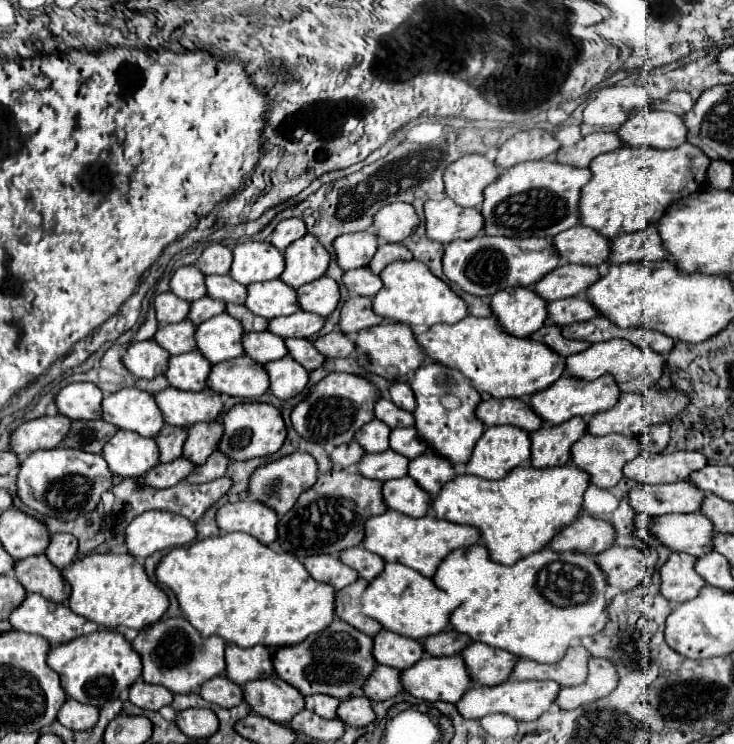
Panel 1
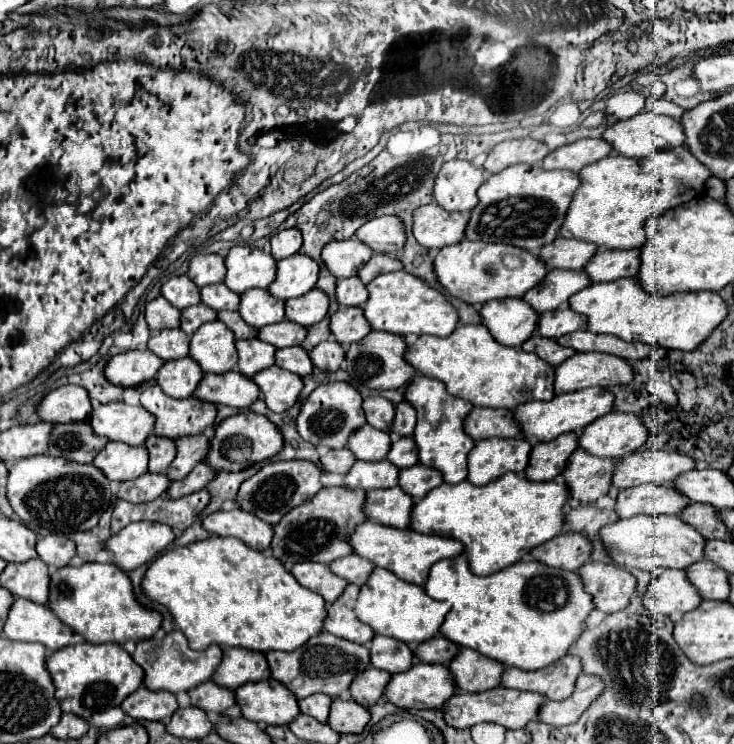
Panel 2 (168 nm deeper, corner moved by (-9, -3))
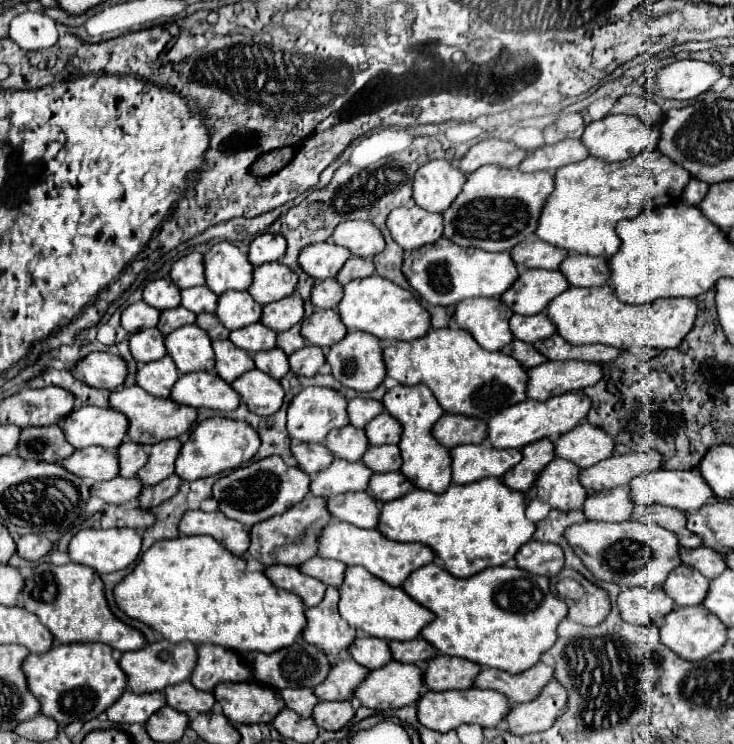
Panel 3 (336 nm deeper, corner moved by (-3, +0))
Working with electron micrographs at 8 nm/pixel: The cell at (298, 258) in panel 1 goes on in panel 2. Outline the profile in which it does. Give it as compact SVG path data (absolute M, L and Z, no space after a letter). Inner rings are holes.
M295 254L277 262L277 276L269 284L269 294L279 300L291 300L309 292L319 276L319 264L307 256Z

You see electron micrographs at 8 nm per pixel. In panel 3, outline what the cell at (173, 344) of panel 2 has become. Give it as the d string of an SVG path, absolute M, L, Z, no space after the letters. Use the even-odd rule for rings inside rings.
M157 327L137 331L129 337L129 347L131 347L131 353L137 361L137 368L167 355L167 347L163 345L163 341L165 341L165 335L159 333Z

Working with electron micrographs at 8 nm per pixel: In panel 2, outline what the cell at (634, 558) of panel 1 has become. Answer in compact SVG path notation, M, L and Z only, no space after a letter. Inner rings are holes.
M587 562L577 570L585 592L591 594L597 610L613 614L623 610L635 594L635 578L613 564Z

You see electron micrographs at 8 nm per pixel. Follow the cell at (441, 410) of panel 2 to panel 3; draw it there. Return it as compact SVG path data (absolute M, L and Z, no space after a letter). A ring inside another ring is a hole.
M397 385L387 391L383 405L385 411L403 425L403 435L399 441L403 459L401 473L419 489L443 493L451 485L451 449L443 449L443 445L431 437L431 425L435 425L435 421L443 415L439 405L435 405L435 397L431 397L431 389L423 389L423 385L411 385L411 389L407 389L407 385Z

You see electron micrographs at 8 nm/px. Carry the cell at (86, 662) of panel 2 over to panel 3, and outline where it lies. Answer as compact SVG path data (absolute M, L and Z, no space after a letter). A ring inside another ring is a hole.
M103 643L60 644L41 655L31 653L23 671L29 689L41 701L41 713L65 727L73 721L89 721L109 709L127 689L127 677L111 653L113 649Z

